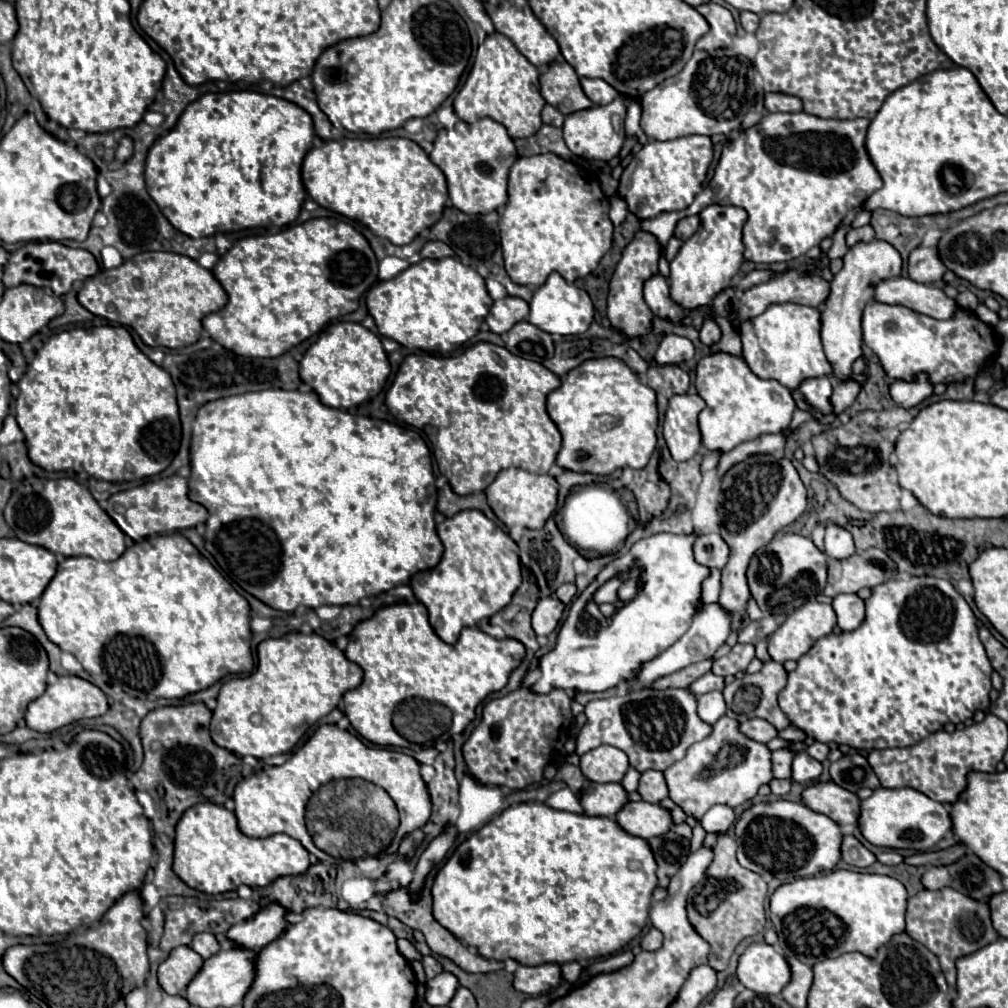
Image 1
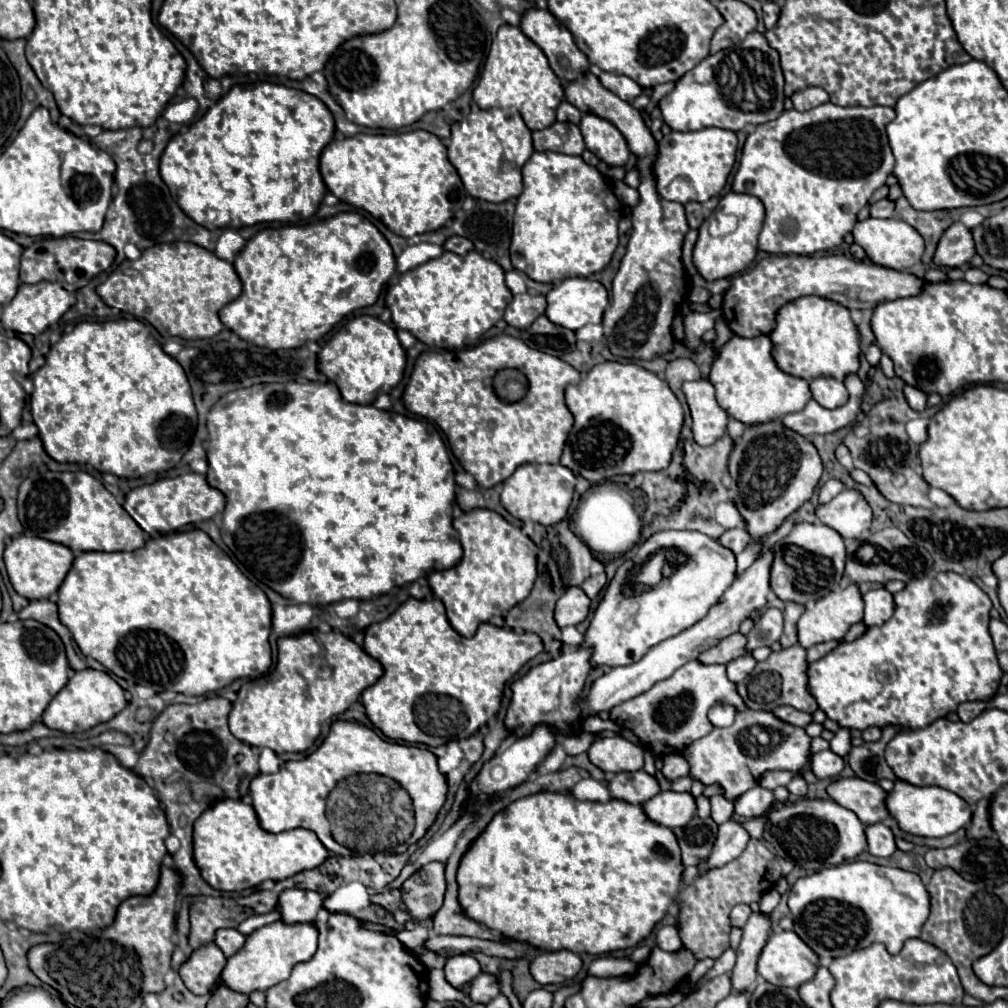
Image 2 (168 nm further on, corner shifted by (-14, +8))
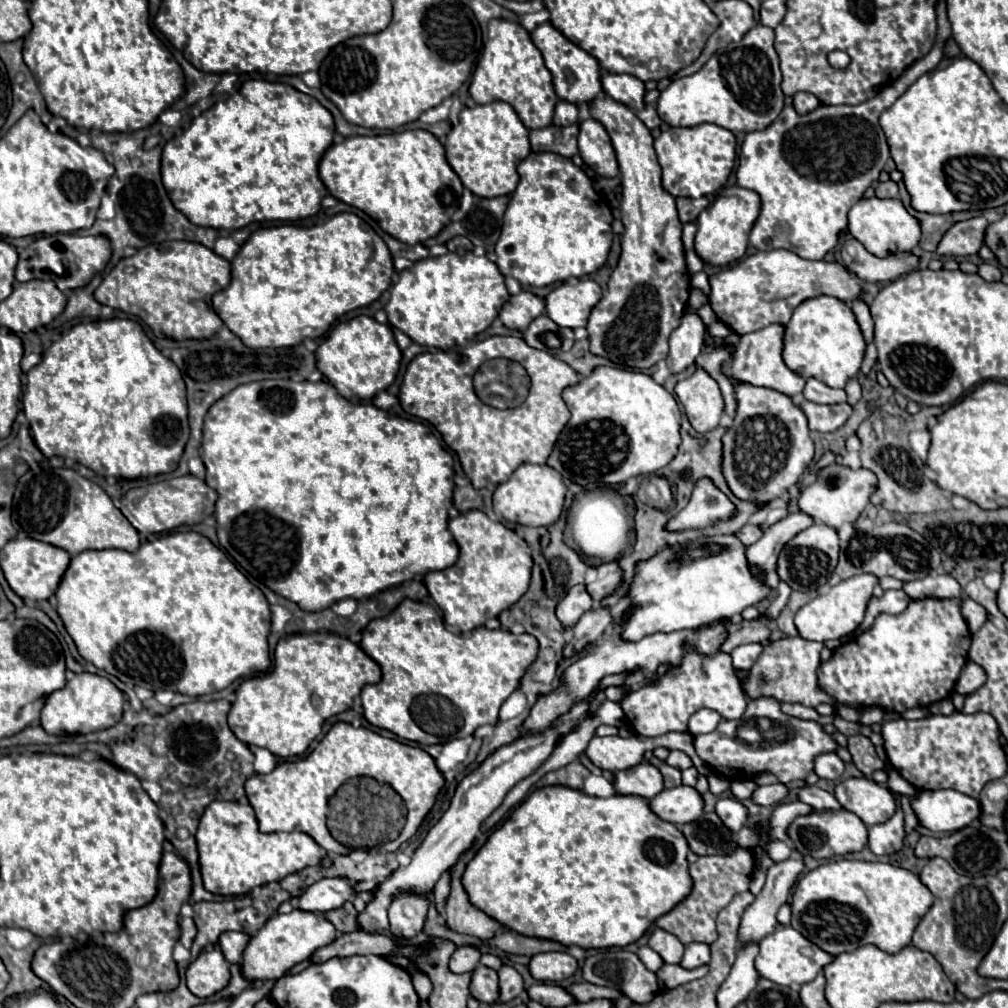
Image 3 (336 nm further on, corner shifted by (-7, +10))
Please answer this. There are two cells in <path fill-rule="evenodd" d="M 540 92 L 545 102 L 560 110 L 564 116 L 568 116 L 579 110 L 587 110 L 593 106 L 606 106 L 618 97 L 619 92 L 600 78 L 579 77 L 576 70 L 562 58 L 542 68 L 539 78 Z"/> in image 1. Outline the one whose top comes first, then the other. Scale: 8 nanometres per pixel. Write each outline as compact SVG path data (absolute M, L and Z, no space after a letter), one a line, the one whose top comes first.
M562 58L542 68L539 82L542 98L565 117L595 106L582 89L576 70Z
M579 77L579 79L586 96L596 106L606 106L619 95L619 92L613 86L600 78Z

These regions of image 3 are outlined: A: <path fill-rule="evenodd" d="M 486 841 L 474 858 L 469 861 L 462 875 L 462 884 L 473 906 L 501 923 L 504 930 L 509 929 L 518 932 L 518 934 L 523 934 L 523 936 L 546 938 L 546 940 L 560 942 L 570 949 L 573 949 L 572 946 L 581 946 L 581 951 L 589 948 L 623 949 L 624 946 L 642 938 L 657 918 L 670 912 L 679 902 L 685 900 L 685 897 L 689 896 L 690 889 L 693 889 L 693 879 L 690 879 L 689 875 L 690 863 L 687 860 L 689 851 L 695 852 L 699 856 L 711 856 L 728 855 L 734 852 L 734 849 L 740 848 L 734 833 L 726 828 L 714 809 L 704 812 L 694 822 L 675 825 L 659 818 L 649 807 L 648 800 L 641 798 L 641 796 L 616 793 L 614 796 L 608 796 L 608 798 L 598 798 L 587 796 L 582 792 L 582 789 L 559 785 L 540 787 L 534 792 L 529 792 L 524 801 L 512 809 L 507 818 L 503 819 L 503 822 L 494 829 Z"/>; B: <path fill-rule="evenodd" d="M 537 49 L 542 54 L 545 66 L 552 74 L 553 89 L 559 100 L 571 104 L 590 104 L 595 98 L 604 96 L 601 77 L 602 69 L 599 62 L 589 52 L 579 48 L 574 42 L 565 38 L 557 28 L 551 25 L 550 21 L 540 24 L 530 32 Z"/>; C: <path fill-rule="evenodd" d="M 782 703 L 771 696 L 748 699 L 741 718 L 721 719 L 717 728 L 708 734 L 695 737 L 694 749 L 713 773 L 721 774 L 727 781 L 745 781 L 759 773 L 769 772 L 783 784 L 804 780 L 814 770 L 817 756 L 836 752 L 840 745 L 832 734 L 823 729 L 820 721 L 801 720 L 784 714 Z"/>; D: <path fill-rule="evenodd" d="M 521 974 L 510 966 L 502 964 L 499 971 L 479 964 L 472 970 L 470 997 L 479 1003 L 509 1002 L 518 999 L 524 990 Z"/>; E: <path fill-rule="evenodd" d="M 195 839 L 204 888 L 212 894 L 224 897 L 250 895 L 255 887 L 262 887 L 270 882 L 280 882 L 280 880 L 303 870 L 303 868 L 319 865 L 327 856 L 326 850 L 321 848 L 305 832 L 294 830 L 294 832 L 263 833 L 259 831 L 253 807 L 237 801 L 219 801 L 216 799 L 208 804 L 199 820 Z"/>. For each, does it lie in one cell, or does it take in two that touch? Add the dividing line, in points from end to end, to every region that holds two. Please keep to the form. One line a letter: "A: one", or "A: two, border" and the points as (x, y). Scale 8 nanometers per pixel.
A: two, border (677, 825), (676, 827), (684, 835), (690, 850)
B: one
C: one
D: two, border (498, 971), (499, 995), (496, 1001)
E: one

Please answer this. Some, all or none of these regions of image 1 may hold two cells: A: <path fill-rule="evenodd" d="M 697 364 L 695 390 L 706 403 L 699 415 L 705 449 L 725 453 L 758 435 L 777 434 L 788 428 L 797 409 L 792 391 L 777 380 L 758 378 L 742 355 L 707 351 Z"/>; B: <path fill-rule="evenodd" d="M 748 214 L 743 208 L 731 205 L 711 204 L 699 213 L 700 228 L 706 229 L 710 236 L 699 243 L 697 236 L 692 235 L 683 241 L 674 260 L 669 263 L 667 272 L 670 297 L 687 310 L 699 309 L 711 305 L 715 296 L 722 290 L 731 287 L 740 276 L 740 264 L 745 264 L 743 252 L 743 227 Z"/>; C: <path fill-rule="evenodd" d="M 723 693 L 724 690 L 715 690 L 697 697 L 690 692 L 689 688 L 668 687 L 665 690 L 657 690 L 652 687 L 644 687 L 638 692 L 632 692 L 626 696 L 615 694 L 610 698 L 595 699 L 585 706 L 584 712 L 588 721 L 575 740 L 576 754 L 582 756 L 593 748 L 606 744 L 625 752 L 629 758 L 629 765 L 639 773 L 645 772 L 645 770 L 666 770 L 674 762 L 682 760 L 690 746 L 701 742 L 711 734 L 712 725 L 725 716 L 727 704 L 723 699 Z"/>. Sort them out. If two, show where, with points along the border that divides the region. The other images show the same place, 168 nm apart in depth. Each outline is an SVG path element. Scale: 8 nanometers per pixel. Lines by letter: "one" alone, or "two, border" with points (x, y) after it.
A: one
B: one
C: two, border (697, 697), (696, 713), (703, 721), (711, 725)

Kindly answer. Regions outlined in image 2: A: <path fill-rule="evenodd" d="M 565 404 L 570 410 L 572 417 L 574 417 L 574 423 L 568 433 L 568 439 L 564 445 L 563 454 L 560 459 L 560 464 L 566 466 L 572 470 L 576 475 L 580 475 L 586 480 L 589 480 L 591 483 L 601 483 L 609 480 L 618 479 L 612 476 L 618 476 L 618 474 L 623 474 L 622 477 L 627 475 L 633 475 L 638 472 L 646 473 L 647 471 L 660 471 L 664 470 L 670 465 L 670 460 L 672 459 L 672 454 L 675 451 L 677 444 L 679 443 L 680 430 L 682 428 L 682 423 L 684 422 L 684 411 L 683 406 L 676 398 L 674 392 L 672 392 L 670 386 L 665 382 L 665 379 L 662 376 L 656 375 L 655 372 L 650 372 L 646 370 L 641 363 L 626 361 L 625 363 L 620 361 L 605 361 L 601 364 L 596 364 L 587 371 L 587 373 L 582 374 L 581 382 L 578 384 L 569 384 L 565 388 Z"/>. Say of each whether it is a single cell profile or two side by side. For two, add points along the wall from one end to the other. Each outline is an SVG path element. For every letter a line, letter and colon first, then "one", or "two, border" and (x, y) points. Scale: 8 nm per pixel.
A: one

